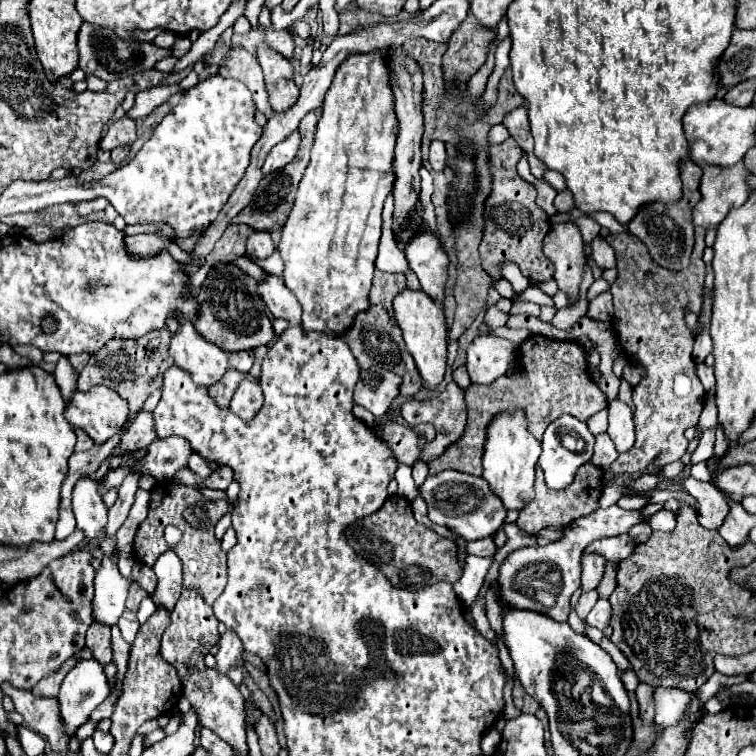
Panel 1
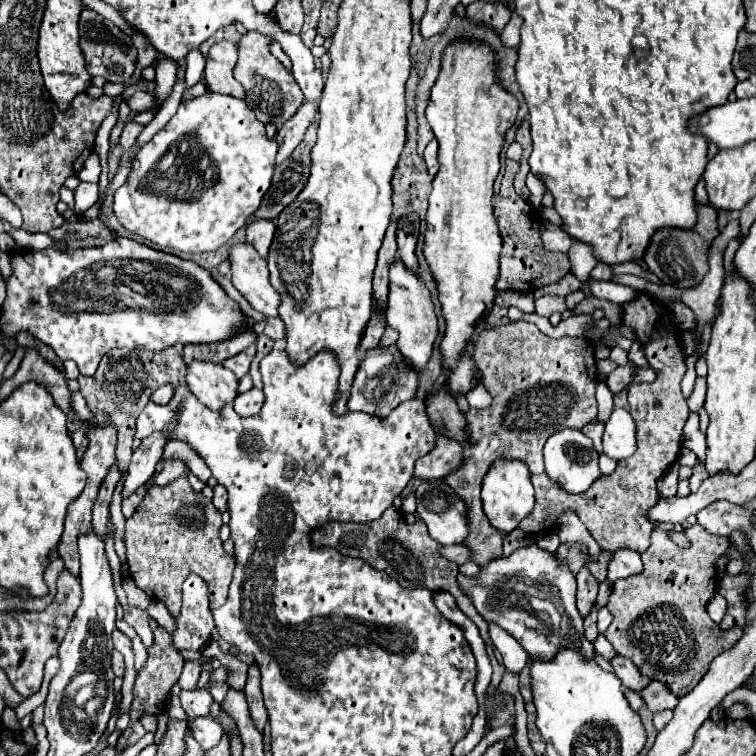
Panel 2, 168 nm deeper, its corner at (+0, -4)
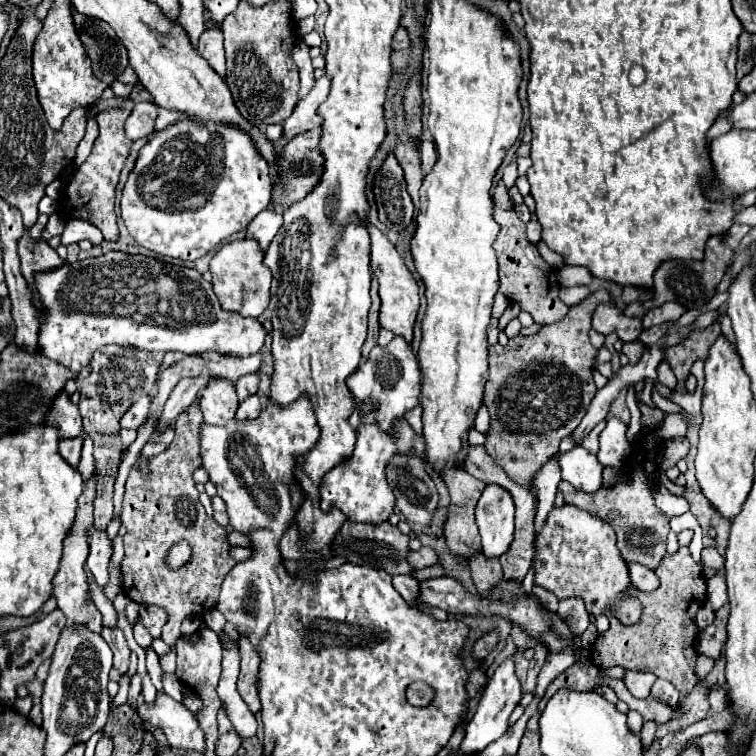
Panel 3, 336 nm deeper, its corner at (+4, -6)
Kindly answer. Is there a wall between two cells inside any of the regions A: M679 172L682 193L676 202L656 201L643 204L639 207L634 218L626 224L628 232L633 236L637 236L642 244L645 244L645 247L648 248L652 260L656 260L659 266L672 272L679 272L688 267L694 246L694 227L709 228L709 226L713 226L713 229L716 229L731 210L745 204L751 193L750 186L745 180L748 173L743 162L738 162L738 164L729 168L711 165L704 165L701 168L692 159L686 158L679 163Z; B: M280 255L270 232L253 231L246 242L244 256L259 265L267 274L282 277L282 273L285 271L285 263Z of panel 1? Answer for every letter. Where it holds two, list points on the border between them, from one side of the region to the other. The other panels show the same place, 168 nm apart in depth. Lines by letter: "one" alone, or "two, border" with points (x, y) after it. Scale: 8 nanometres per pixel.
A: two, border (702, 168), (698, 183), (699, 198), (691, 209), (691, 223), (694, 226)
B: two, border (276, 247), (268, 256), (262, 259), (249, 255), (246, 250)

